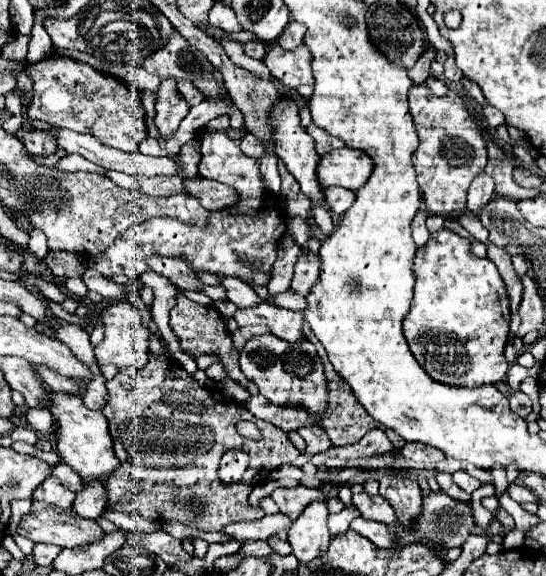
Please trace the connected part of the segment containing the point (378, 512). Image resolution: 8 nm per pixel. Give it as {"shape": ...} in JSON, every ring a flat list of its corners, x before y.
{"shape":[[360,493,360,495,352,495,352,501,354,501,354,505,362,517,394,525,396,513,394,513,394,509,390,509,390,503,384,497]]}

